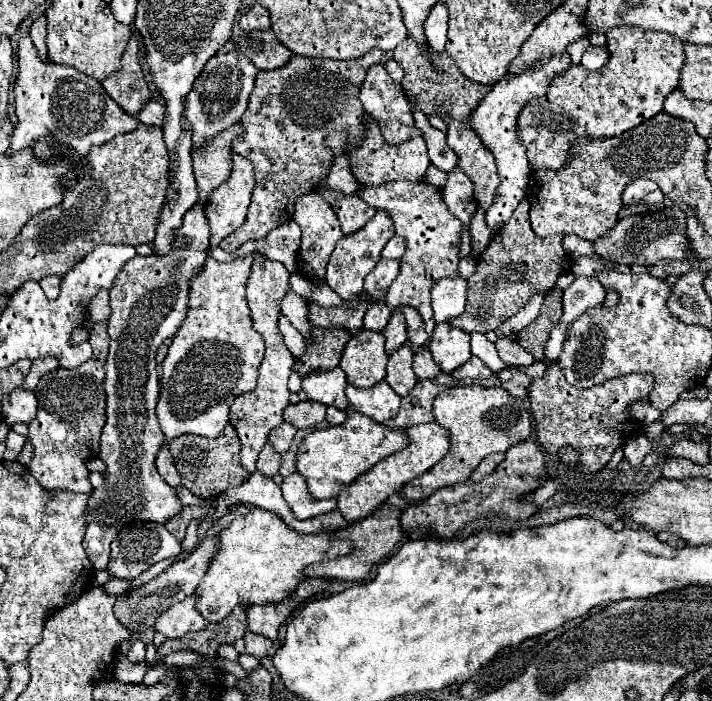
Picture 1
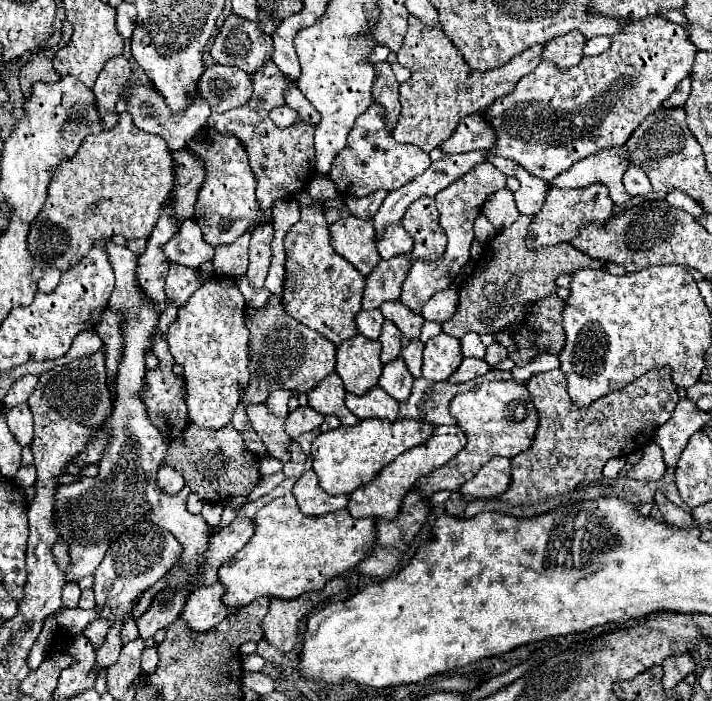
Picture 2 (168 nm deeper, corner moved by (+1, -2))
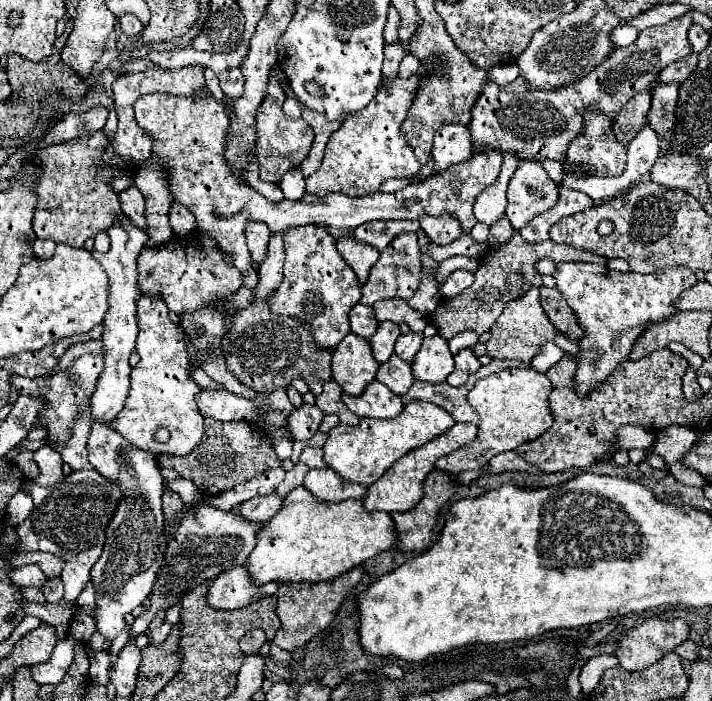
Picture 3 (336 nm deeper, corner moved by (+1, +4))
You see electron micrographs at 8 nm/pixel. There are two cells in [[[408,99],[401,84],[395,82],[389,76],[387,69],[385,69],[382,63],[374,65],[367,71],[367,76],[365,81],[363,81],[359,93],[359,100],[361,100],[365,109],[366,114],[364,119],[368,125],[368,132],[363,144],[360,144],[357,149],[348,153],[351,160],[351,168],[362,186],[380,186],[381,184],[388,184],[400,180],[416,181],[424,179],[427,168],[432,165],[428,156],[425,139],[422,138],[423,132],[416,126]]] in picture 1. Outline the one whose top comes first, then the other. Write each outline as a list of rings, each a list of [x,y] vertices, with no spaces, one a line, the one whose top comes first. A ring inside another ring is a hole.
[[[382,63],[374,65],[367,71],[367,76],[359,93],[359,100],[363,104],[365,113],[374,123],[377,123],[385,143],[389,145],[398,145],[406,142],[406,140],[412,140],[412,138],[423,137],[422,130],[416,126],[408,99],[401,84],[389,76]]]
[[[365,114],[364,119],[368,125],[368,132],[364,142],[357,149],[348,153],[351,160],[351,168],[358,182],[362,186],[380,186],[381,184],[400,180],[416,181],[424,179],[427,168],[432,165],[425,139],[417,137],[412,138],[412,140],[406,140],[402,144],[389,145],[385,143],[377,123],[374,123],[368,114]]]

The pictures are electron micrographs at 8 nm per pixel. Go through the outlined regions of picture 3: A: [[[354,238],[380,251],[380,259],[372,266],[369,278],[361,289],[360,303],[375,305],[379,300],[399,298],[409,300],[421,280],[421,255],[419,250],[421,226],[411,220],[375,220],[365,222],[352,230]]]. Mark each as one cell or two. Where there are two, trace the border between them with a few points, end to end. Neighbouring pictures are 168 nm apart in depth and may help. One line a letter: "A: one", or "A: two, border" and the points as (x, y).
A: two, border (419, 234), (416, 232), (401, 232), (381, 253)

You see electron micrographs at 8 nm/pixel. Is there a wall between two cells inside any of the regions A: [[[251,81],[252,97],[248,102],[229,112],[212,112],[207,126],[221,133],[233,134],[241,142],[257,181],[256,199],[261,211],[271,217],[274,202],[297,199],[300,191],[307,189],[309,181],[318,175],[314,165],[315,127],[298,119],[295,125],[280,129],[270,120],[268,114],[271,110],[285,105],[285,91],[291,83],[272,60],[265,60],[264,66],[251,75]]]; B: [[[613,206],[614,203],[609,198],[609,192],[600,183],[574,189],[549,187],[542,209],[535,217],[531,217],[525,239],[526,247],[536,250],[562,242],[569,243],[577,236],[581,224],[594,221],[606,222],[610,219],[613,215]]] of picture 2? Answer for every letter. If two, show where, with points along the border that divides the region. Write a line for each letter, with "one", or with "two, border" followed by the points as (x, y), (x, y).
A: one
B: one

